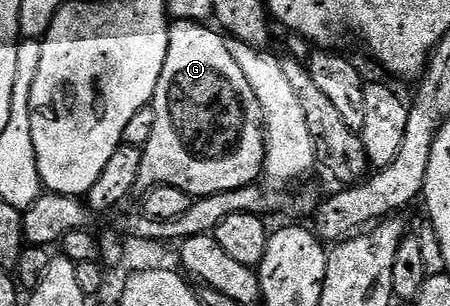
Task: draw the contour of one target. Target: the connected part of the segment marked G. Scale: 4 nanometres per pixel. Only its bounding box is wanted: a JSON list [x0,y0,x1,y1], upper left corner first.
[136,20,266,198]

